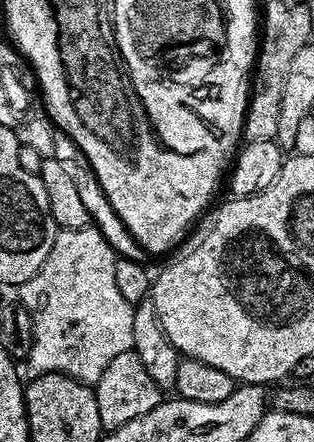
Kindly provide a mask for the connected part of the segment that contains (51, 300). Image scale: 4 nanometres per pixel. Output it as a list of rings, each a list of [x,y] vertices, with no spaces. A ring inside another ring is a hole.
[[[94,226],[56,231],[53,250],[49,250],[49,258],[45,258],[41,270],[17,288],[18,299],[30,310],[33,318],[35,345],[25,361],[26,367],[32,368],[32,373],[60,372],[93,386],[117,354],[132,351],[135,309],[121,298],[121,290],[117,290],[117,278],[113,275],[116,259],[115,251]]]

